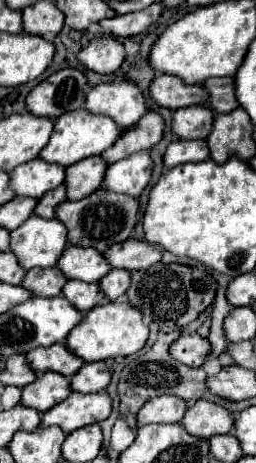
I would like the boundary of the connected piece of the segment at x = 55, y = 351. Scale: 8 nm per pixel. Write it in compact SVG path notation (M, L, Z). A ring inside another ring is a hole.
M63 343L49 345L49 347L43 347L43 349L37 347L37 349L27 353L27 361L37 375L45 373L45 371L55 371L55 373L65 375L67 379L71 379L85 363L75 353L69 353L67 345L63 345Z

